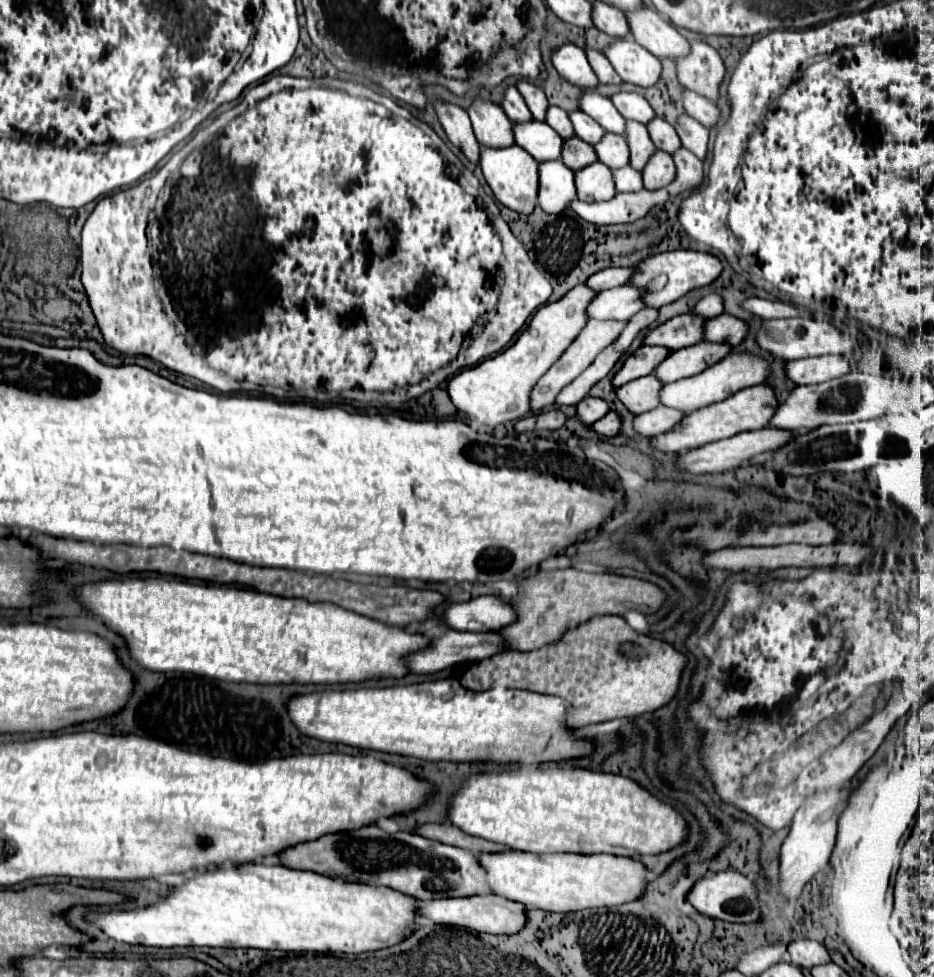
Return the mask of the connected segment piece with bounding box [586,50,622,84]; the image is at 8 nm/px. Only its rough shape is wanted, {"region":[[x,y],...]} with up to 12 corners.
{"region":[[586,50],[594,74],[602,84],[620,84],[608,58],[598,50]]}

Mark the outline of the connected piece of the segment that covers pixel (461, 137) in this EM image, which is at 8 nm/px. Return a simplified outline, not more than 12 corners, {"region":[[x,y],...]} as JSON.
{"region":[[432,100],[448,140],[478,164],[478,140],[468,112]]}

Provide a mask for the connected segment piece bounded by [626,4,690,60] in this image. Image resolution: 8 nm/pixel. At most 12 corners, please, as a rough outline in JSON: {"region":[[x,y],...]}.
{"region":[[646,4],[626,12],[634,40],[658,58],[686,56],[688,40]]}

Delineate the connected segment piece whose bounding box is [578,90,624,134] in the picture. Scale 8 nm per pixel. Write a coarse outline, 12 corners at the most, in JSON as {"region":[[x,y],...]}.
{"region":[[596,90],[578,96],[580,110],[606,132],[624,132],[624,118]]}

